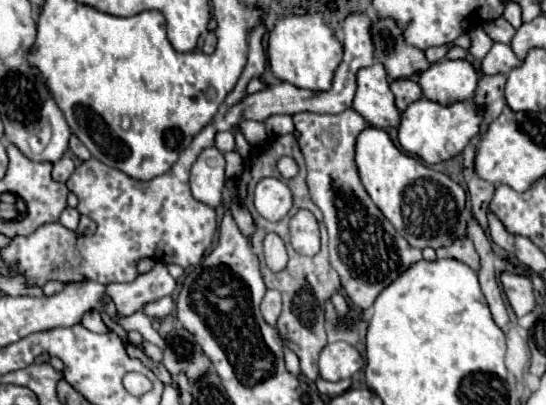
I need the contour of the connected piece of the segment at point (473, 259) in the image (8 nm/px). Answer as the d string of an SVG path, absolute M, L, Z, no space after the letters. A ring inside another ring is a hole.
M468 236L456 238L456 242L452 242L452 246L444 246L440 250L436 250L436 256L438 258L456 258L456 260L468 264L472 270L478 270L478 266L480 266L478 254L476 254L472 240Z

